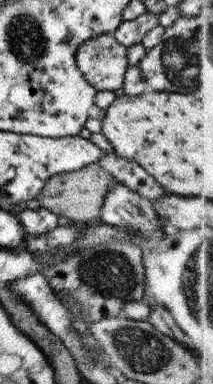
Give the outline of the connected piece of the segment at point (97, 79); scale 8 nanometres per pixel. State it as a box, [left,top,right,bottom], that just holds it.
[75,34,127,91]

